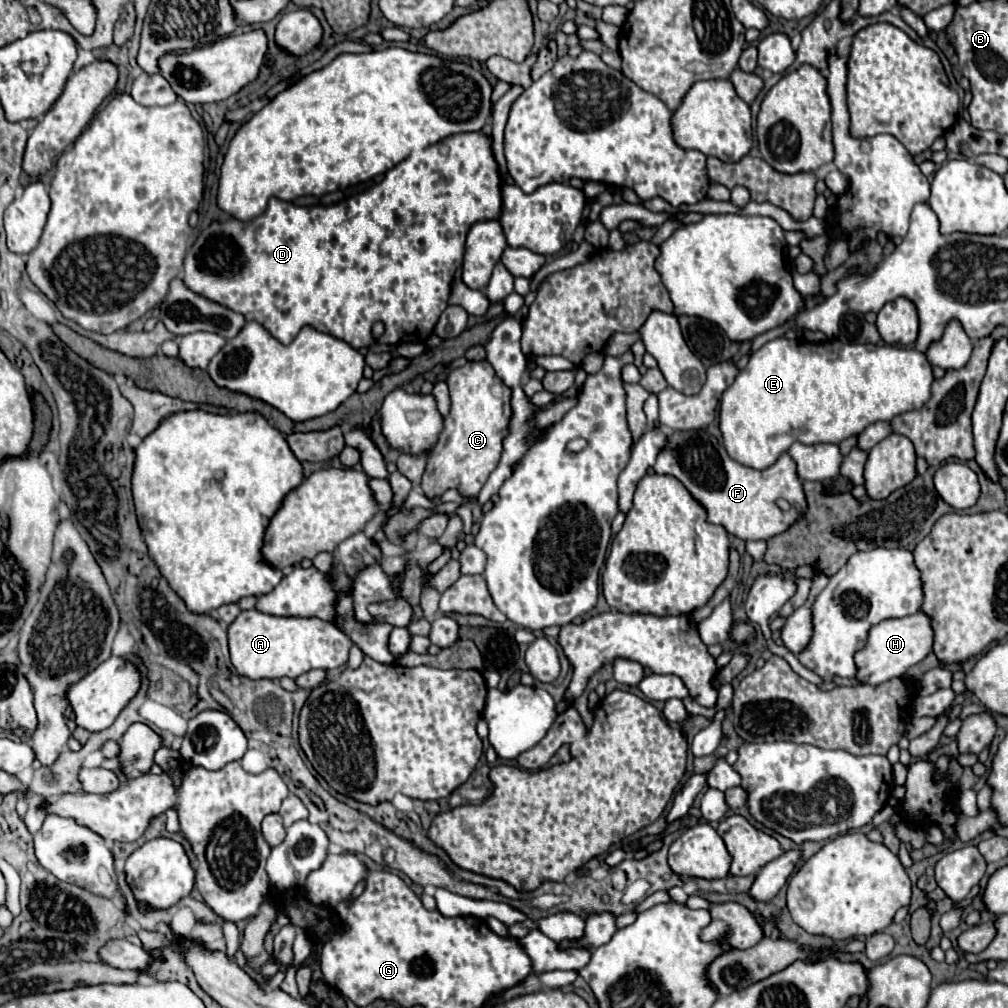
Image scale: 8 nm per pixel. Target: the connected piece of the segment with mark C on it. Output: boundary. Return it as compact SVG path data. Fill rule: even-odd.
M466 362L460 368L448 372L450 388L450 412L444 418L444 430L438 446L428 456L428 466L422 478L424 494L434 500L446 490L454 488L464 498L476 496L490 472L498 466L502 454L502 440L510 420L510 388L496 376L490 362Z

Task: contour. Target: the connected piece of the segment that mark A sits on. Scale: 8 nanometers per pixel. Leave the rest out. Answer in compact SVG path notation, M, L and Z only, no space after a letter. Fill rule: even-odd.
M246 610L230 624L228 646L238 674L250 680L278 680L284 676L296 680L300 674L314 668L330 670L344 666L354 642L338 626L318 618L284 618Z

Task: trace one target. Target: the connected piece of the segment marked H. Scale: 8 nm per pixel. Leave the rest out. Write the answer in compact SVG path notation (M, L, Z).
M922 612L904 616L904 618L882 620L882 624L876 624L874 628L870 628L866 644L854 654L854 664L856 664L854 678L860 684L878 686L892 678L904 676L910 666L918 664L922 658L926 658L926 654L932 652L932 638L934 634L930 628L930 620Z

